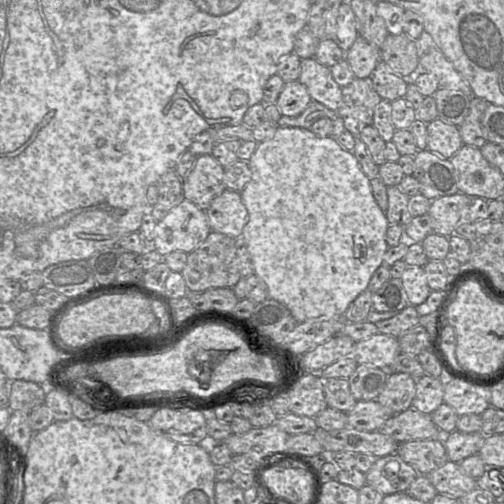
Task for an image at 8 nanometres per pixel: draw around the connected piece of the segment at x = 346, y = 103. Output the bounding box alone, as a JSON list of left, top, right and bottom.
[336,77,381,138]

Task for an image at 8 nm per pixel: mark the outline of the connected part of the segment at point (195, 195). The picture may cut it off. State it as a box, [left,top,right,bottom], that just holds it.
[182,154,226,211]

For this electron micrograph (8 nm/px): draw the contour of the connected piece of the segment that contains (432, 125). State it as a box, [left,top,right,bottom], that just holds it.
[427,118,463,159]

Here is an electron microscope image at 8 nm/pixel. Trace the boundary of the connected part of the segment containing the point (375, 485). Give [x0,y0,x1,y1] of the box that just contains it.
[365,452,418,495]

